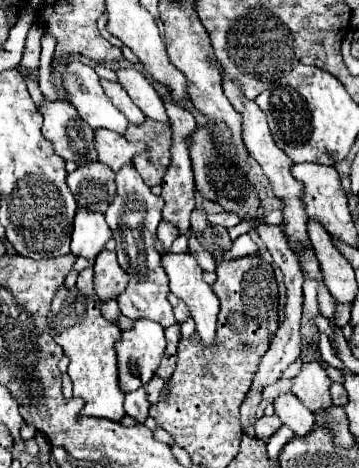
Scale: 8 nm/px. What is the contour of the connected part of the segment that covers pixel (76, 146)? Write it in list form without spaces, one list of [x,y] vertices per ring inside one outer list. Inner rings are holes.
[[[43,97],[37,111],[43,115],[43,135],[65,161],[71,159],[77,165],[97,161],[93,129],[79,117],[77,109],[69,101],[51,101]]]

